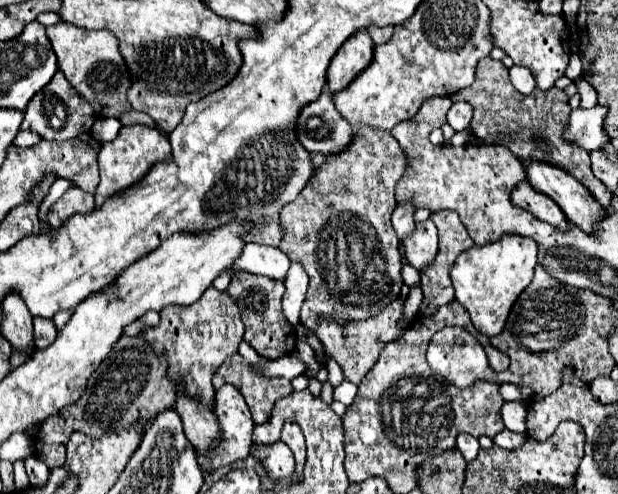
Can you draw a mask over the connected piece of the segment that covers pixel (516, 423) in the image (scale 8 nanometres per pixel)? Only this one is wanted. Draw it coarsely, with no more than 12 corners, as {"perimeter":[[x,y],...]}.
{"perimeter":[[505,402],[505,428],[525,434],[527,408],[517,402]]}

